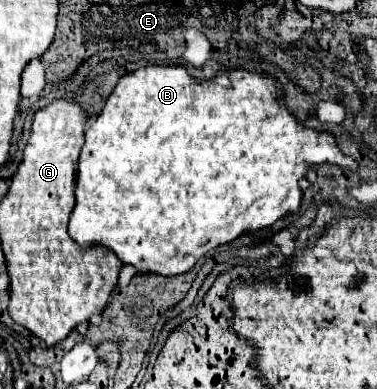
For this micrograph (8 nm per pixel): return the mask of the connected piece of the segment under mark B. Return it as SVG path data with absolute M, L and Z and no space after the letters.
M148 66L138 68L136 72L130 72L122 76L106 100L100 116L94 120L94 124L84 134L86 142L80 154L80 166L78 166L78 178L76 178L76 206L70 214L70 236L80 248L90 246L104 246L112 250L124 266L134 266L140 274L158 274L158 276L176 276L188 272L198 258L202 258L208 250L232 242L244 232L260 230L266 226L272 226L280 216L288 212L296 212L300 208L302 190L298 186L298 180L304 178L306 170L312 164L338 164L346 166L350 170L356 170L358 164L344 156L340 148L336 146L336 140L328 132L314 132L306 130L302 124L296 122L296 118L286 110L286 106L280 102L280 88L276 82L268 76L252 74L246 70L234 70L234 72L220 72L212 82L198 84L194 78L188 76L188 72L182 66Z

